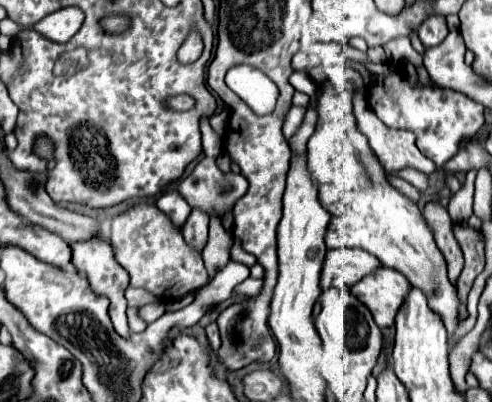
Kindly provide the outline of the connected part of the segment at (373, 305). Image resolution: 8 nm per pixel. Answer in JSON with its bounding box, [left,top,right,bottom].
[351,266,411,328]

